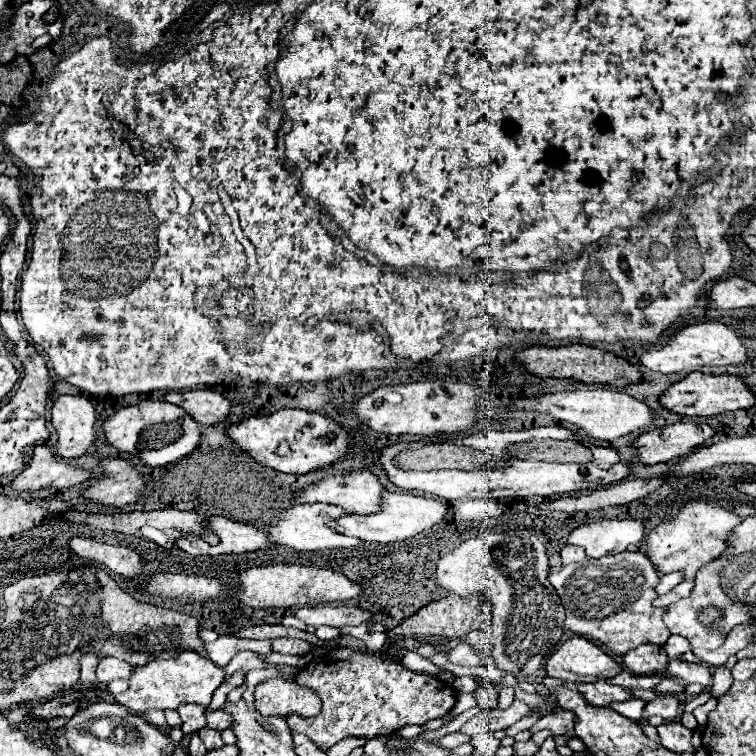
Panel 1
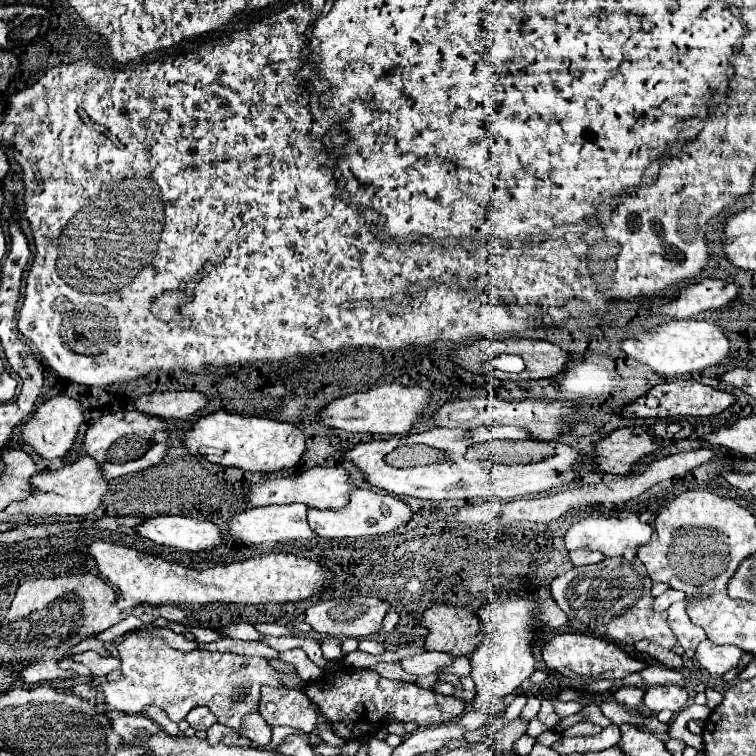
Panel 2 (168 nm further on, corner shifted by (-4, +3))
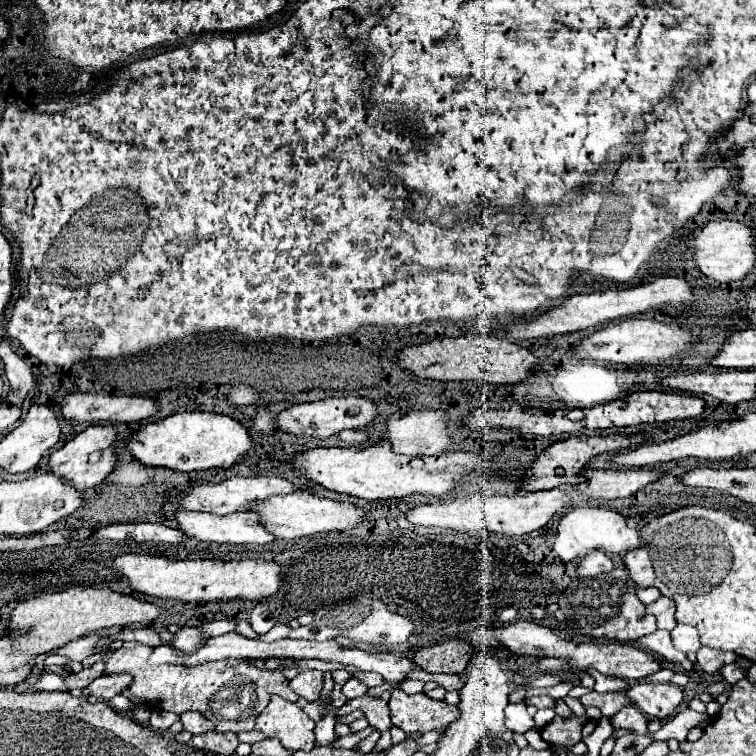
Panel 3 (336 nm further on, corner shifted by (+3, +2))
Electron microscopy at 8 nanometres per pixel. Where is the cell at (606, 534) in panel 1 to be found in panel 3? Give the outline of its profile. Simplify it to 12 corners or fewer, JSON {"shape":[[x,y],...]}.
{"shape":[[573,508],[559,522],[563,562],[593,550],[641,546],[637,530],[607,508]]}

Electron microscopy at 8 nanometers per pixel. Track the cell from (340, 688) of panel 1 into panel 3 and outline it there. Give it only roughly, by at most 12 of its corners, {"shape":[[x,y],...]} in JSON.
{"shape":[[391,692],[393,726],[407,734],[443,732],[457,706],[425,694]]}

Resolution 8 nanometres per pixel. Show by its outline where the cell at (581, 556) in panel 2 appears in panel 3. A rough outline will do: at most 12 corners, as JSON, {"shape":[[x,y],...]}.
{"shape":[[595,550],[579,562],[579,576],[597,576],[615,568],[607,554]]}

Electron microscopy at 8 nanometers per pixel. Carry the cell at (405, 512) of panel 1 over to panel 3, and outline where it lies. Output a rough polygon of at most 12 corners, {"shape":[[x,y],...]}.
{"shape":[[309,492],[257,508],[275,538],[341,532],[365,522],[357,506]]}

